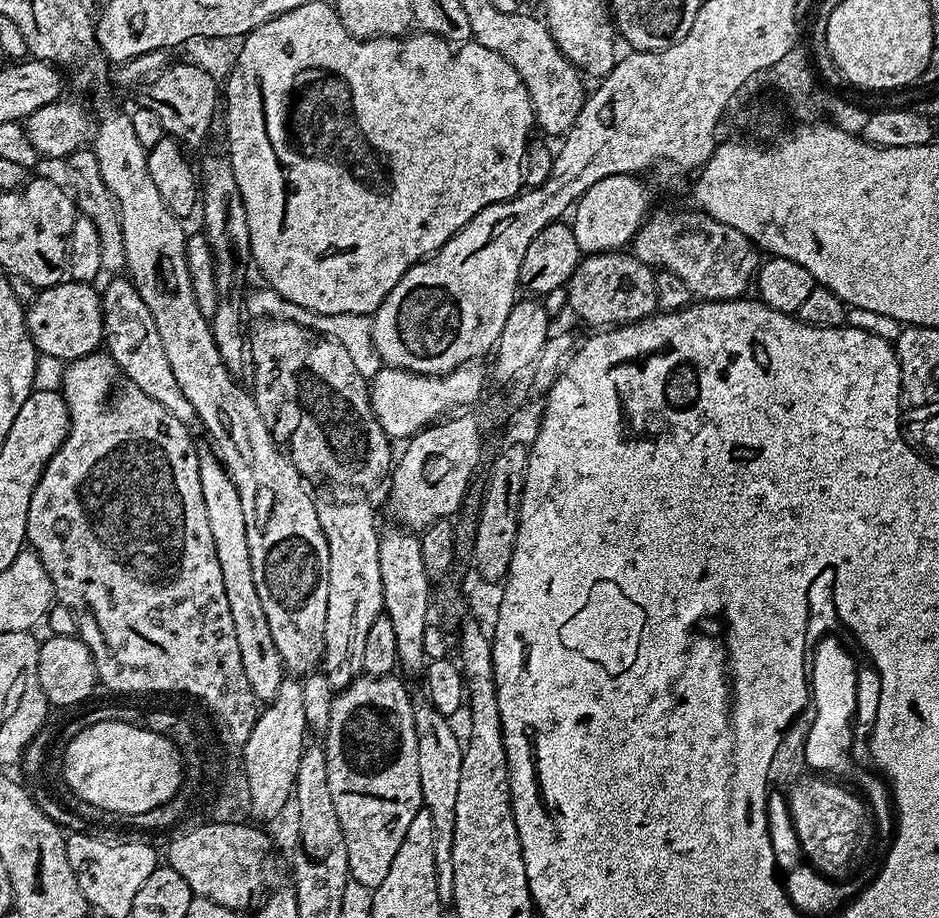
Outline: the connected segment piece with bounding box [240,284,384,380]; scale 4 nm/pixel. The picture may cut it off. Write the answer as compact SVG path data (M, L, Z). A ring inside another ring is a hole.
M261 285L260 288L248 288L245 290L240 302L243 311L252 316L251 319L287 319L294 321L303 328L308 328L320 335L327 335L336 338L344 346L350 358L353 359L354 366L362 374L364 379L371 380L376 377L383 367L383 361L377 354L373 344L372 321L369 315L346 314L346 315L319 315L316 312L306 310L305 307L297 304L289 304L276 291L268 285Z

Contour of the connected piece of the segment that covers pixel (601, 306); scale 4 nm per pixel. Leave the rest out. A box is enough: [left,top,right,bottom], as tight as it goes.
[566,250,657,326]

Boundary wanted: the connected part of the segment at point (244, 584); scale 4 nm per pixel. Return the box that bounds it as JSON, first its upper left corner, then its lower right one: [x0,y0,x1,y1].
[198,454,286,702]

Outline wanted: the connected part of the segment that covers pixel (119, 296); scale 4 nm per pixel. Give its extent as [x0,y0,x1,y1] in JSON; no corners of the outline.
[100,278,197,426]

